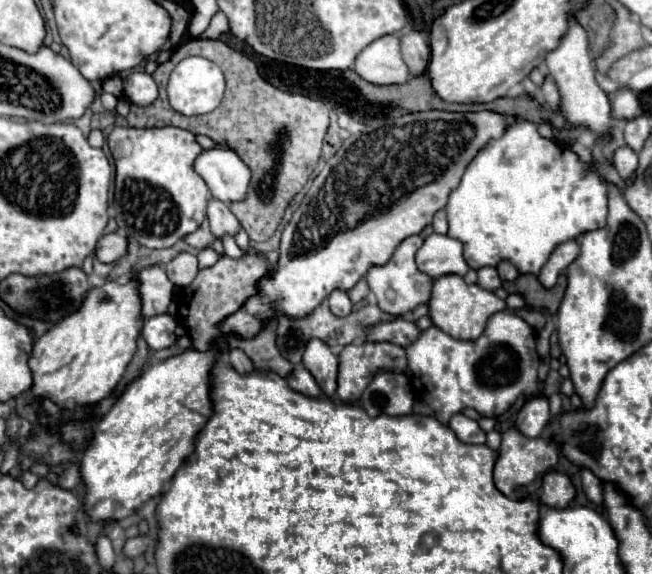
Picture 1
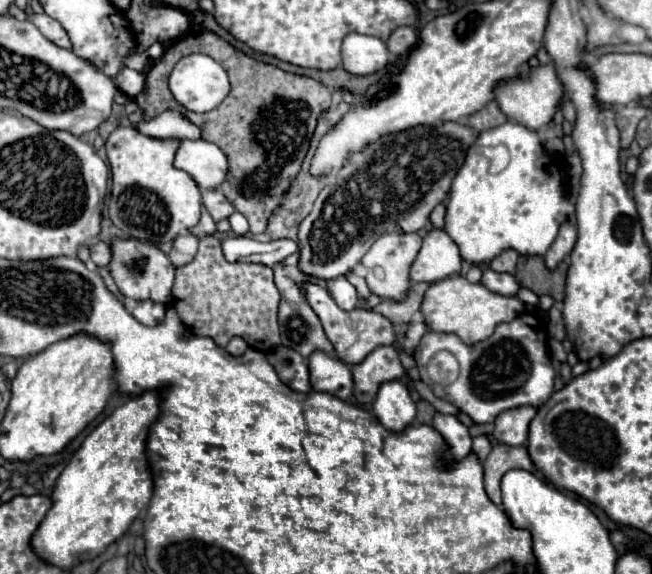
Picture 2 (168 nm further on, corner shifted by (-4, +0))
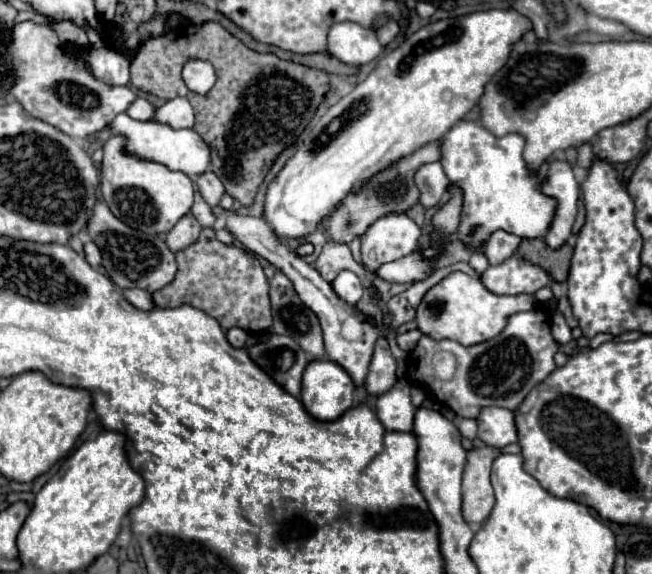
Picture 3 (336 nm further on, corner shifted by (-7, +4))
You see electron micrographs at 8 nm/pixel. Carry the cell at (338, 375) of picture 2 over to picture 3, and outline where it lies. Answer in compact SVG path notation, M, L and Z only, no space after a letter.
M312 360L302 378L302 404L320 420L336 420L352 406L354 382L350 374L332 360Z

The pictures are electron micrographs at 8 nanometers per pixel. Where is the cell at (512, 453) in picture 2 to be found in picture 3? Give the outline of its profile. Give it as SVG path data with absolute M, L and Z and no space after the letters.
M520 444L504 448L480 446L468 452L466 470L462 476L462 516L468 524L476 526L484 522L494 508L494 488L490 482L492 464L502 454L520 454Z

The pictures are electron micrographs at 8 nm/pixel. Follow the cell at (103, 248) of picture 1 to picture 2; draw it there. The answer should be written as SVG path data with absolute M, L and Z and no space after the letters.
M97 242L89 248L91 252L91 260L97 264L97 266L107 266L111 262L111 246L107 242Z

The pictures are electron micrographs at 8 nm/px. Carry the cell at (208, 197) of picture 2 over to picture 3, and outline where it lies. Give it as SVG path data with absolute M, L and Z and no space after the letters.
M204 172L198 178L198 192L202 194L202 198L210 204L210 206L218 206L218 202L224 196L224 184L216 178L214 172Z

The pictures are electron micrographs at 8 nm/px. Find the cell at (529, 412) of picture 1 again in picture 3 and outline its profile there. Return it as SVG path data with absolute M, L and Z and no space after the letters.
M490 406L480 412L478 420L478 438L494 448L502 448L518 442L518 430L514 422L514 412Z

